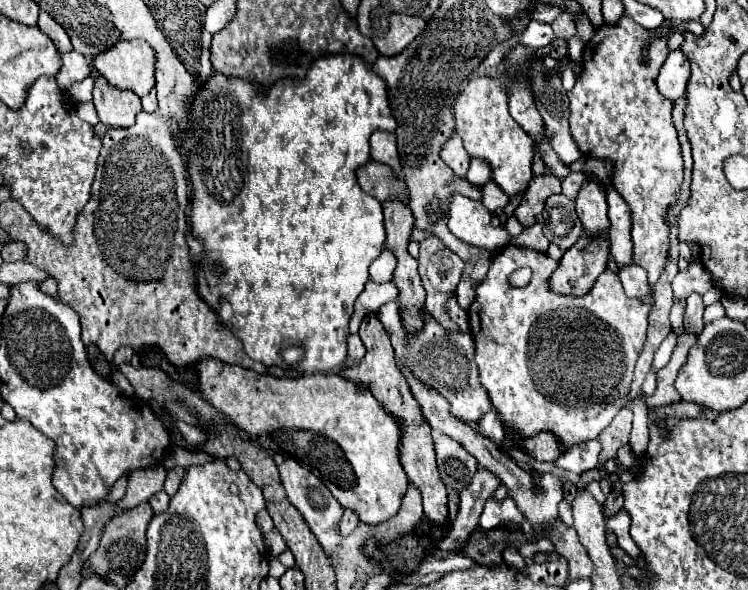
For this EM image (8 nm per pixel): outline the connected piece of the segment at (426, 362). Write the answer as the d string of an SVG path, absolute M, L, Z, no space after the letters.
M388 302L378 308L376 312L378 320L384 324L384 330L388 332L394 352L396 352L396 362L402 370L408 370L414 378L418 378L422 384L434 388L438 394L442 394L448 404L450 412L456 418L462 418L466 422L476 422L480 420L486 410L490 410L490 398L486 388L480 384L478 378L478 366L474 362L474 338L470 332L454 332L442 328L428 310L422 312L422 330L416 334L408 334L402 326L402 308L400 302Z

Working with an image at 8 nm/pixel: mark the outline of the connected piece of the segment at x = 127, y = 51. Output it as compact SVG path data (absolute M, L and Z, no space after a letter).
M118 40L112 48L92 58L96 72L108 80L110 86L120 90L132 90L138 96L146 96L154 88L154 52L144 40Z

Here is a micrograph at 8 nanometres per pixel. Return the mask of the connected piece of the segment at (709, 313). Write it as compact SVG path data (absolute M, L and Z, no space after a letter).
M720 302L710 304L710 306L706 306L706 310L704 310L704 322L706 322L706 324L712 322L712 320L716 320L716 318L722 318L722 316L724 316L724 306L722 306Z

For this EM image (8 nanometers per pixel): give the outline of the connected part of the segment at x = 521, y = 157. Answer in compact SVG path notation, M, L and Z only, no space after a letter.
M472 78L466 88L460 92L454 104L454 120L456 120L456 134L464 140L464 148L470 156L482 158L492 166L494 182L508 194L514 196L524 192L532 180L532 160L534 148L532 140L524 136L524 130L508 112L508 98L494 78Z

